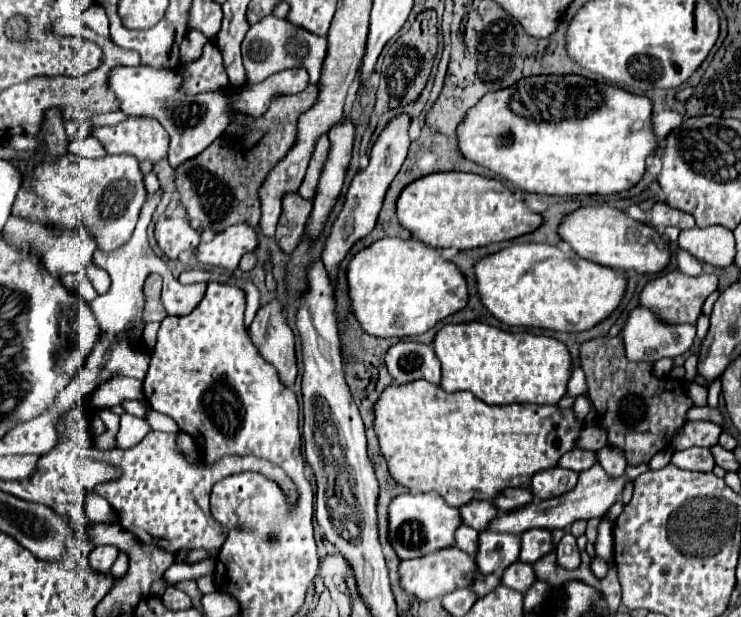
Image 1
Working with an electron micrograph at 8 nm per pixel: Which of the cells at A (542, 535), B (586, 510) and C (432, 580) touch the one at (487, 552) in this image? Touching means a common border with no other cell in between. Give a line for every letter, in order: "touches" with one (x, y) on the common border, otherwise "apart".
A: touches (520, 547)
B: touches (502, 532)
C: touches (475, 563)

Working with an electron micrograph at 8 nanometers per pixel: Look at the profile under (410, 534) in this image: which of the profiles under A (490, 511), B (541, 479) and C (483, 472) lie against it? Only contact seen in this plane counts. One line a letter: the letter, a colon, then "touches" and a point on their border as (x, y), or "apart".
A: touches (459, 515)
B: apart
C: touches (437, 494)

